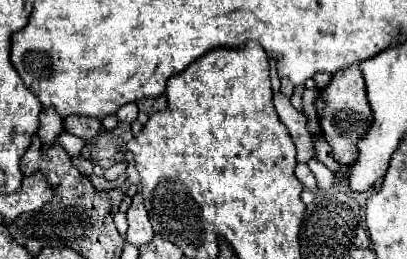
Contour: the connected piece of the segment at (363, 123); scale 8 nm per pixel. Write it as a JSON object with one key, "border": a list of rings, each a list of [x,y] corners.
{"border":[[[358,65],[342,69],[332,75],[330,85],[320,91],[320,97],[316,101],[316,111],[318,111],[322,135],[330,143],[334,157],[340,163],[354,163],[358,157],[356,145],[360,137],[364,137],[372,125],[372,109],[366,99],[366,83]]]}

